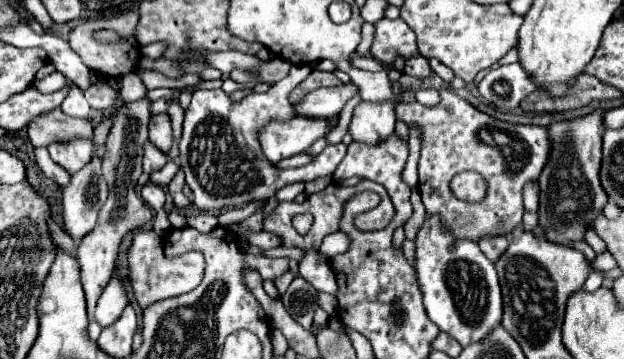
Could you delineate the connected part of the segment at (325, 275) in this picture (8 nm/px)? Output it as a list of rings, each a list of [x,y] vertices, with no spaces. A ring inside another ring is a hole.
[[[307,251],[303,261],[299,263],[299,273],[307,279],[315,289],[337,295],[337,281],[333,277],[333,269],[317,259],[317,251]]]

